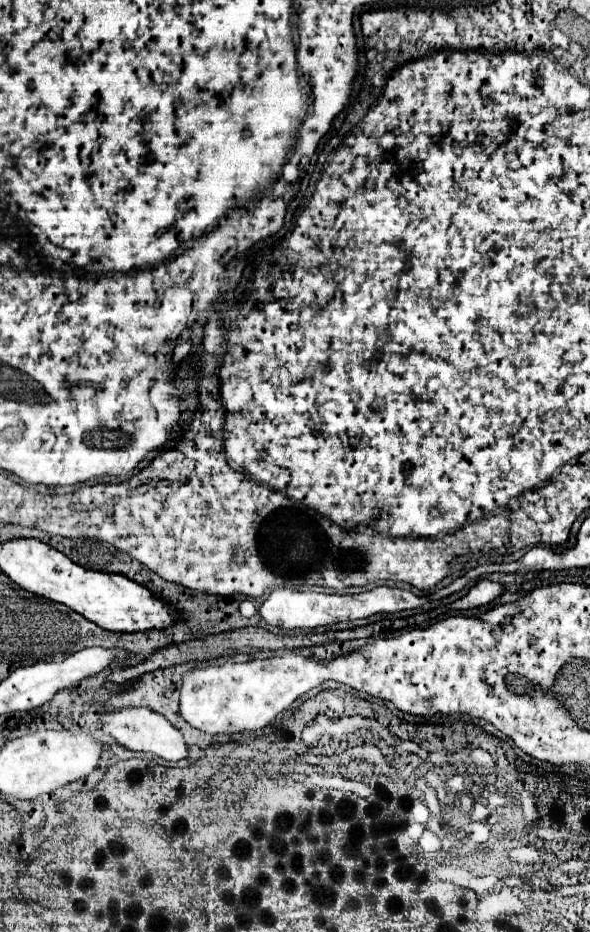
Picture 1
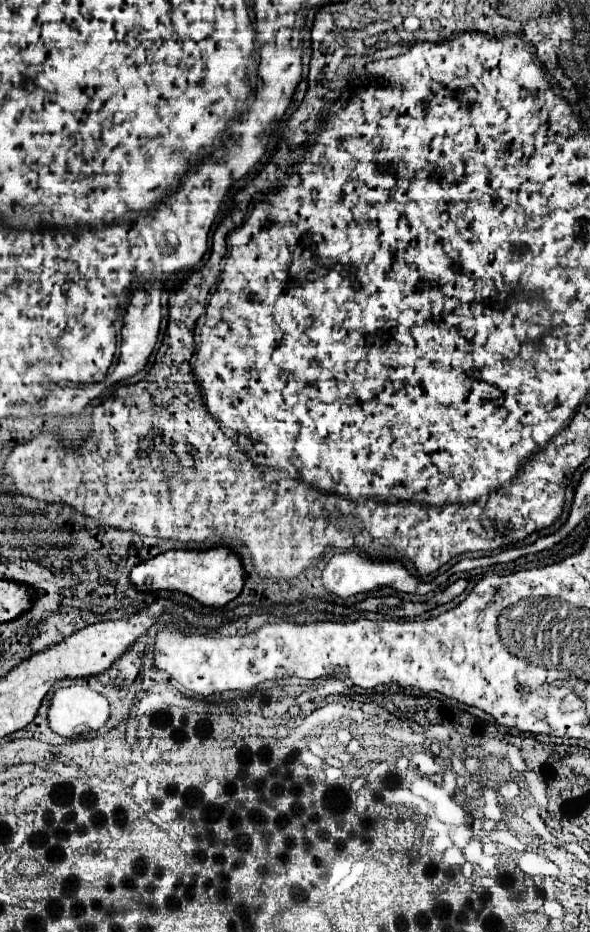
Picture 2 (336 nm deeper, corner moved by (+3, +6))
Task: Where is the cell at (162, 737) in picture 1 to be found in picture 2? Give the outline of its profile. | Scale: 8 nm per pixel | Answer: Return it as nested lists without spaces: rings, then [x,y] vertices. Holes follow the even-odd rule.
[[[86,685],[58,689],[50,701],[50,729],[62,737],[80,737],[88,731],[98,731],[110,719],[110,705],[104,695]]]

